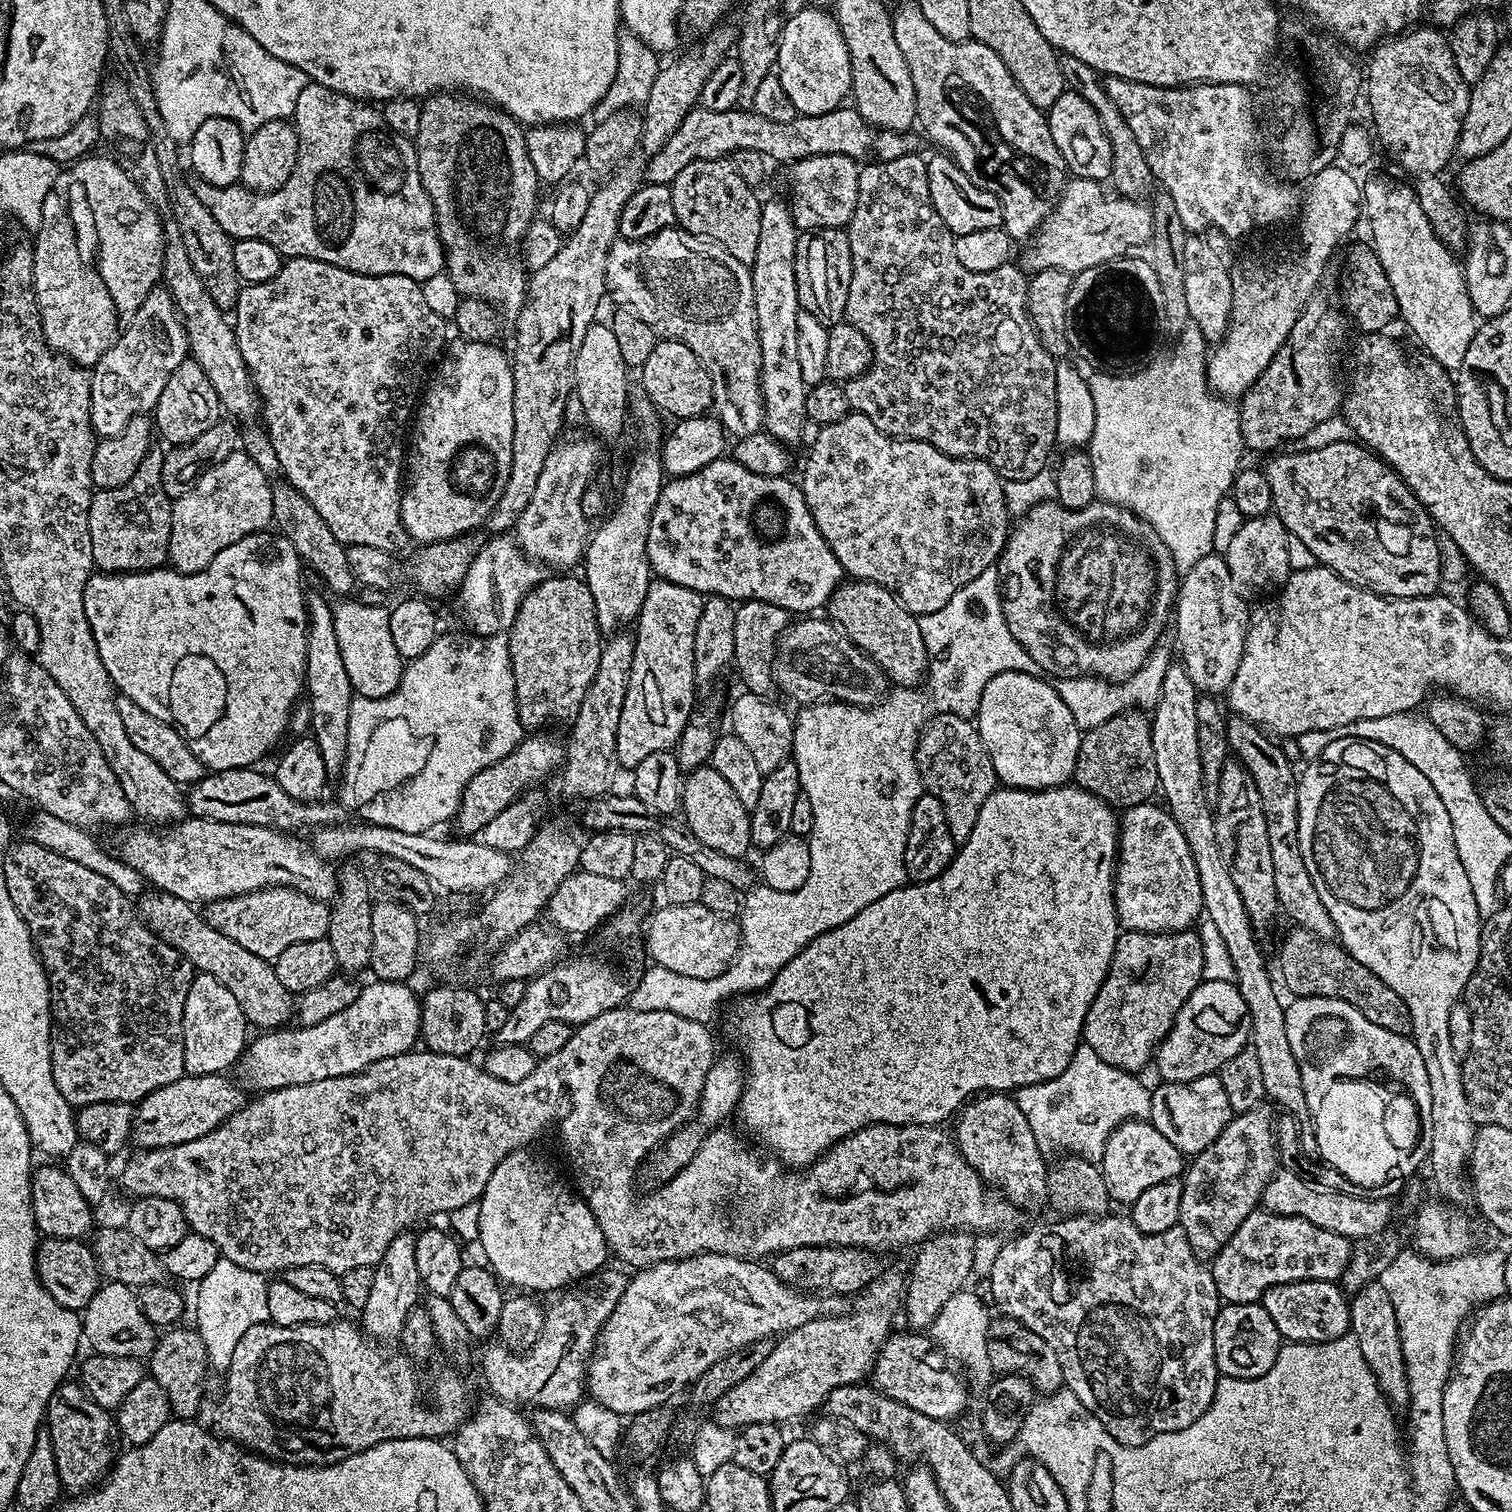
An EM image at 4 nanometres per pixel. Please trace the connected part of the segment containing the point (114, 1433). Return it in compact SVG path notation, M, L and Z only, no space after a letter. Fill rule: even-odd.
M65 1382L54 1390L48 1403L46 1426L54 1442L60 1487L68 1494L83 1494L99 1485L118 1459L118 1429L113 1413L98 1406L79 1383Z

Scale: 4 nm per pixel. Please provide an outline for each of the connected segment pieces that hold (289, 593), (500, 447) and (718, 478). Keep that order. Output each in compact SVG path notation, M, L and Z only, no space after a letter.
M272 530L252 532L246 538L226 546L208 568L200 572L178 572L171 566L156 568L153 572L110 572L94 574L88 580L84 591L84 605L90 628L104 665L112 677L113 685L120 696L129 696L146 714L154 714L166 722L188 743L190 750L212 772L234 770L259 765L259 760L279 742L288 732L293 711L306 688L308 670L308 609L306 607L306 587L304 576L300 573L302 561L294 546L283 534Z
M486 340L451 341L435 369L436 377L435 372L431 377L432 385L430 380L419 401L410 432L406 487L400 497L400 509L404 529L421 545L475 533L509 488L514 446L514 374L509 353L494 345Z
M721 458L710 462L710 466L689 476L669 479L664 485L662 494L658 494L658 506L654 506L654 514L650 518L650 538L646 542L646 550L648 551L648 565L652 567L653 573L661 580L678 582L678 586L686 586L701 594L724 596L733 602L746 600L770 602L774 606L782 606L789 614L812 614L815 613L812 612L815 608L823 609L834 594L834 590L840 587L846 573L838 562L838 558L834 558L834 550L830 550L826 538L822 538L822 534L806 506L806 498L799 483L792 481L791 484L788 479L787 475L753 474L752 471L746 470L746 466L742 466L731 458Z

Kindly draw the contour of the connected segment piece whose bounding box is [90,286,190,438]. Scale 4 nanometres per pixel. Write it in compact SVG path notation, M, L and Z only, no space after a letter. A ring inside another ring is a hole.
M157 286L148 293L142 306L138 306L134 318L118 338L118 342L114 342L114 346L110 346L110 350L106 350L106 354L102 354L102 358L91 369L92 431L97 437L107 438L124 431L125 426L137 416L151 413L158 398L162 398L166 382L170 382L170 374L174 374L174 370L178 370L178 366L182 366L182 362L189 359L189 356L188 329L178 311L178 305L167 288Z

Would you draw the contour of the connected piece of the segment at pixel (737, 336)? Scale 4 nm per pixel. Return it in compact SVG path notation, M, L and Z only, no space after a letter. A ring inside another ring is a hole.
M673 226L654 234L650 238L641 240L626 240L617 238L610 246L610 254L606 258L606 278L604 279L605 289L612 296L613 305L629 308L642 322L646 322L661 337L669 340L681 340L702 362L702 366L710 374L712 379L712 402L714 405L714 415L719 420L720 425L724 427L725 433L729 437L739 438L749 436L755 432L761 431L764 422L764 399L760 393L760 347L758 346L758 322L756 321L756 299L754 298L754 286L752 285L752 273L749 265L738 262L734 254L730 254L720 244L715 244L702 236L690 234L685 228Z

